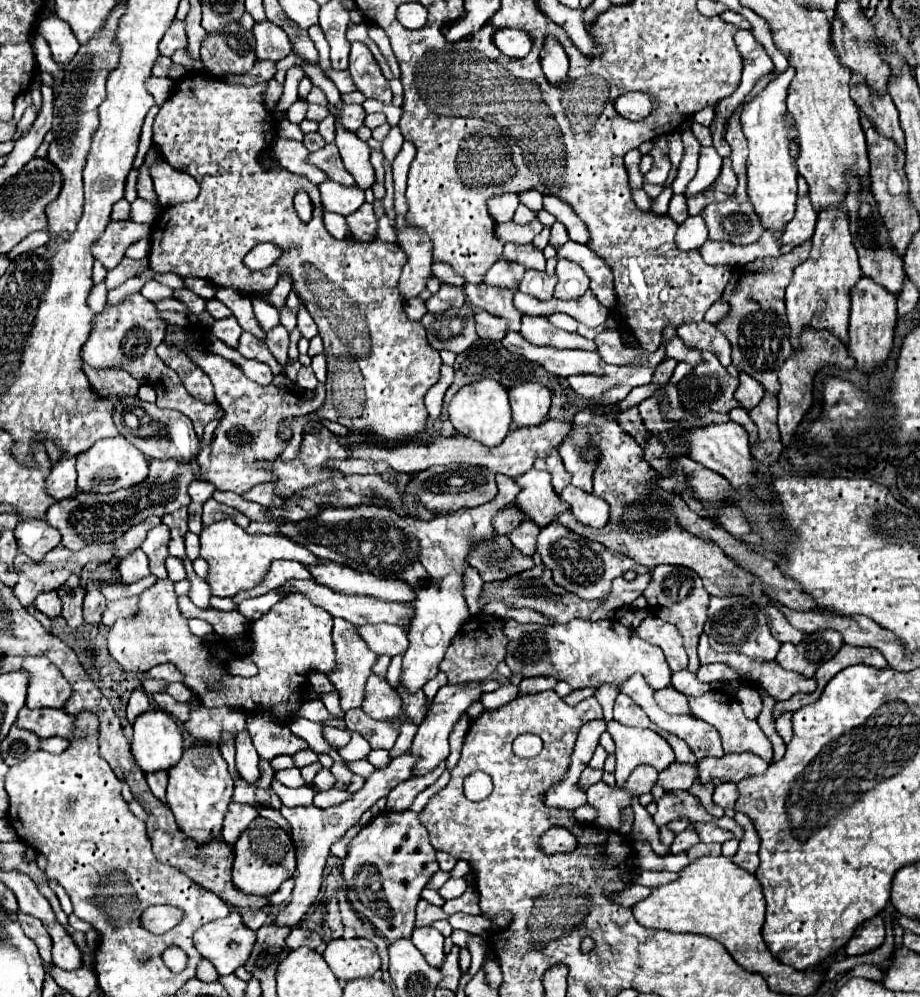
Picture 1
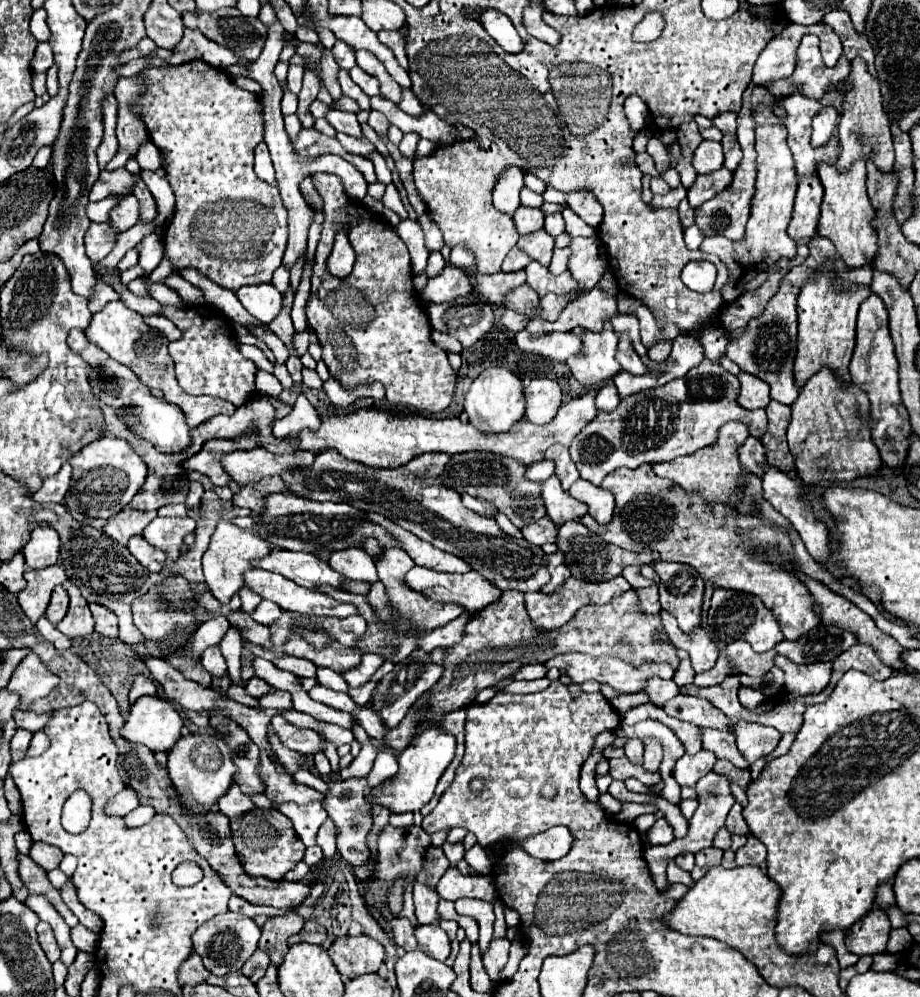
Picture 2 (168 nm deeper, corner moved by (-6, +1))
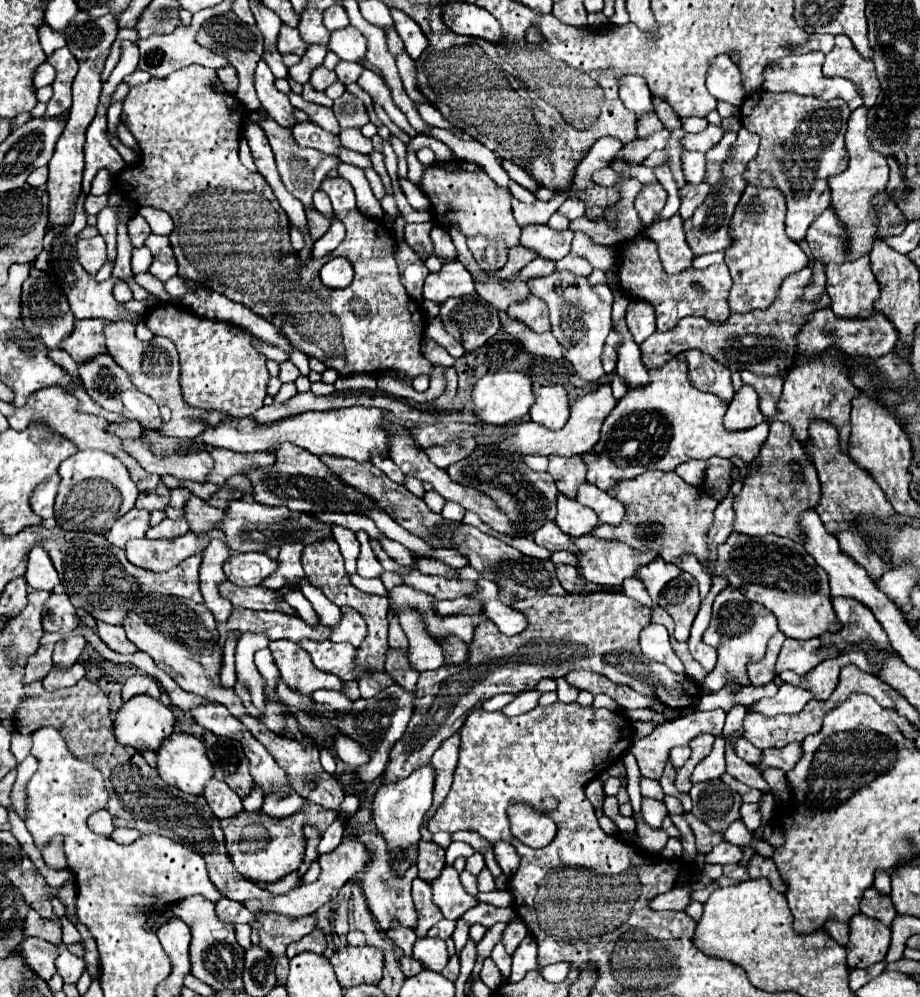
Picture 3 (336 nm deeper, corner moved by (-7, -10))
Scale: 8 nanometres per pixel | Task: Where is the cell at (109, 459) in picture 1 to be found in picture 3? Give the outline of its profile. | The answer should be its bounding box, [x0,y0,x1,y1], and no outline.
[55,451,139,535]

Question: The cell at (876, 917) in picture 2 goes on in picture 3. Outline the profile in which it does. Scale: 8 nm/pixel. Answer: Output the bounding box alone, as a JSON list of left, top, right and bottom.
[847,913,891,969]

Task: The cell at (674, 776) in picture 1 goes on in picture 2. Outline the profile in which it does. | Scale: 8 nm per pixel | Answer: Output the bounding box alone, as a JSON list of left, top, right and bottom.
[674,750,716,786]

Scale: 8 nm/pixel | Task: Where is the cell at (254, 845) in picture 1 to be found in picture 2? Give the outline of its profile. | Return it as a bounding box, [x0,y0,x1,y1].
[230,808,306,880]

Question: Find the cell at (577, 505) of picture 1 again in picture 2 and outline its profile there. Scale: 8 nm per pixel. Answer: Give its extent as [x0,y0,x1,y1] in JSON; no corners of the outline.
[568,480,614,524]

